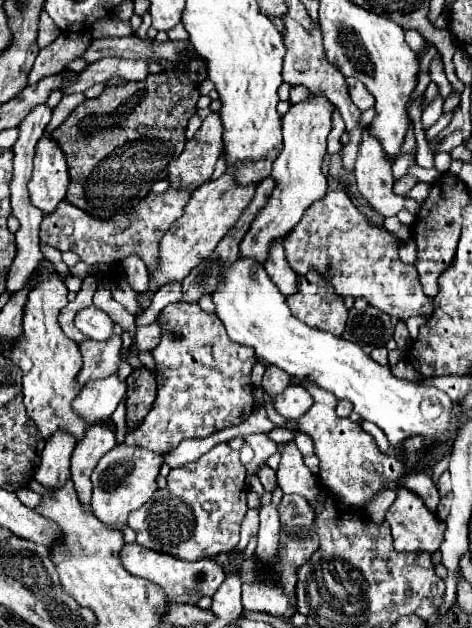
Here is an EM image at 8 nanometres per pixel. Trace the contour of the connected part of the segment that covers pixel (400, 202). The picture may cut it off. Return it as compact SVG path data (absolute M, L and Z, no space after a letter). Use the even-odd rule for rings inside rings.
M367 130L363 132L363 140L359 146L359 156L357 156L357 166L355 166L355 176L357 176L357 192L367 200L367 204L381 214L383 218L395 216L399 210L411 210L411 214L417 214L419 202L417 200L407 200L403 196L393 194L393 176L391 176L391 162L387 162L387 154L383 152L383 146L379 140L375 140Z

